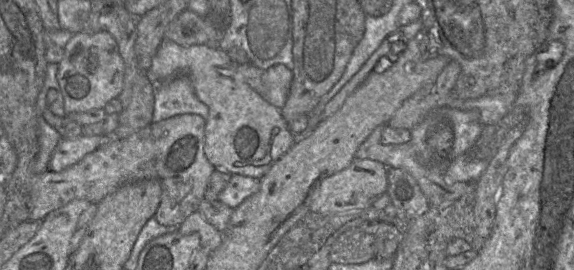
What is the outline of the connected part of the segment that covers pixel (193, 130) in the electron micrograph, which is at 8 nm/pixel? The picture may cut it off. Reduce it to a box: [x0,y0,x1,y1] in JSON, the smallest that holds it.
[29,114,216,226]

